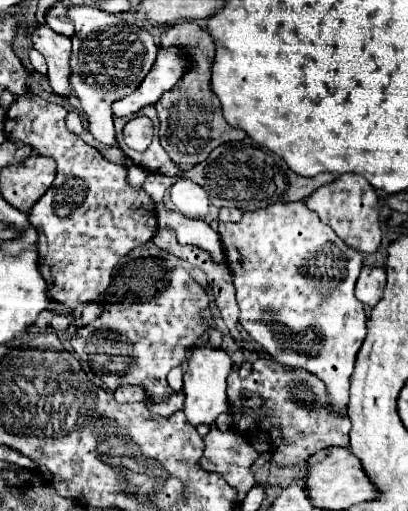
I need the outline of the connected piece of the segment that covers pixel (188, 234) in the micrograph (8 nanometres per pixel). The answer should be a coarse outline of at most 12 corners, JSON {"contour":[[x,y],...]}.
{"contour":[[159,203],[157,227],[181,245],[197,245],[225,261],[219,235],[203,219]]}

